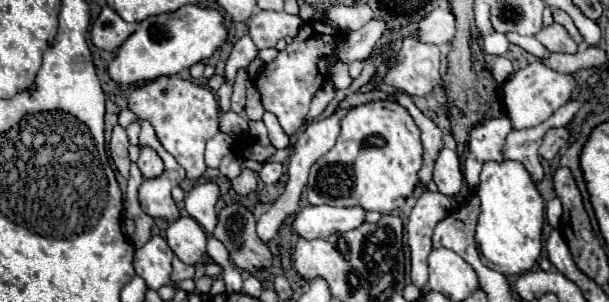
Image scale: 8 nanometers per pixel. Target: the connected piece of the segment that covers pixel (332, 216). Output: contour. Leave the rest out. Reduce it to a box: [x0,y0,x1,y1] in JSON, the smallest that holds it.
[293,206,365,238]

